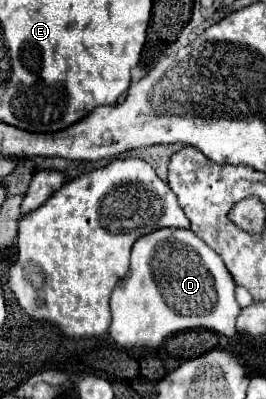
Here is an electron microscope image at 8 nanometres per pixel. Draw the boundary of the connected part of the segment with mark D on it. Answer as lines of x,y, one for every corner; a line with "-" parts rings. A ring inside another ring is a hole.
156,229
154,233
140,237
132,245
130,269
126,277
114,287
110,297
110,333
120,347
158,347
168,335
192,327
208,327
226,337
234,337
234,323
240,311
234,299
234,287
236,285
232,281
232,275
228,273
220,255
214,249
210,249
200,237
196,237
190,229

